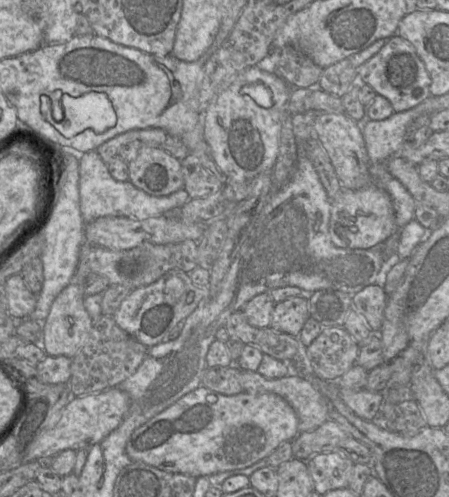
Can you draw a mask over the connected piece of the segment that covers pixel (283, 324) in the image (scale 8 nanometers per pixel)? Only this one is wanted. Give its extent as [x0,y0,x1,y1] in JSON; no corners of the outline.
[270,296,309,337]

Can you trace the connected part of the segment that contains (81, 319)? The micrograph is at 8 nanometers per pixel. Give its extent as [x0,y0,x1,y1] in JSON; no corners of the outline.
[43,281,94,358]

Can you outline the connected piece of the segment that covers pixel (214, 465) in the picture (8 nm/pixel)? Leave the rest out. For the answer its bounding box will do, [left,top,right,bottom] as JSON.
[127,385,299,478]

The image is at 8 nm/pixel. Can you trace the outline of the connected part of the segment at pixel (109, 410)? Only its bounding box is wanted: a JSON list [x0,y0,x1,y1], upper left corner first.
[24,387,130,462]

